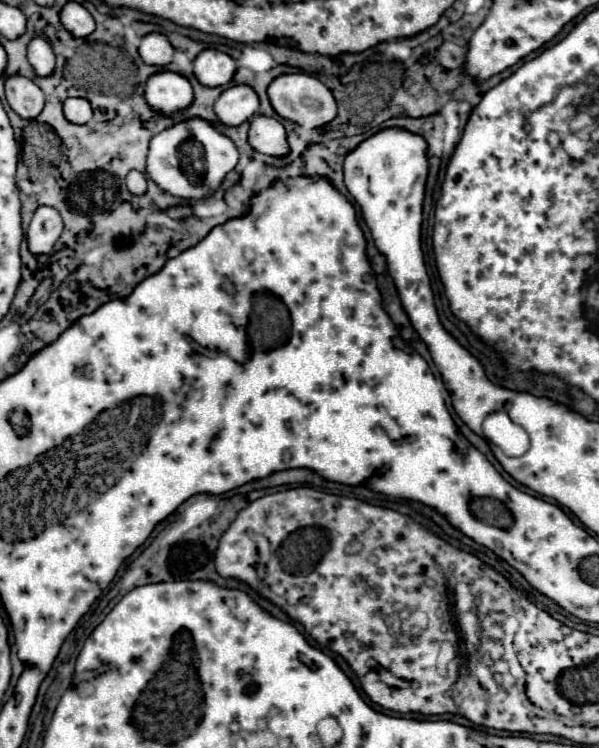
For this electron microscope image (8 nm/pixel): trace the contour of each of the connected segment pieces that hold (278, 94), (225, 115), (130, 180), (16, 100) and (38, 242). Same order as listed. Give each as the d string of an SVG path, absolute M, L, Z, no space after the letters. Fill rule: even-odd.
M283 74L275 78L269 86L269 100L281 118L291 120L303 128L321 128L337 116L337 104L331 90L309 74Z
M231 86L213 104L217 120L225 126L241 126L243 122L251 120L257 110L259 98L249 86Z
M135 170L129 172L129 176L127 176L127 188L129 188L131 194L137 194L137 196L145 194L145 192L147 192L145 176L143 176L141 172L135 172Z
M11 76L5 82L5 96L9 106L27 120L33 120L41 114L45 98L39 86L35 86L29 78L25 76Z
M39 206L27 230L27 242L31 254L49 254L63 232L61 214L51 206Z

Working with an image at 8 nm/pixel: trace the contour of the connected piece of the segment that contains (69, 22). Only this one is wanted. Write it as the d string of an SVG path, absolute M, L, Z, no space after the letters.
M69 2L61 12L63 26L75 36L75 38L87 38L95 30L95 20L91 14L77 2Z

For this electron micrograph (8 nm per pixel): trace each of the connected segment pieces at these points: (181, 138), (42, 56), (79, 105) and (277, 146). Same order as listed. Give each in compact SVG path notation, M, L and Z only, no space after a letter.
M195 118L179 122L165 132L153 136L147 156L149 178L167 194L183 200L203 200L211 198L221 186L225 176L237 166L239 152L235 144L219 134L207 120Z
M35 38L35 42L29 44L27 58L29 58L29 64L33 66L37 76L51 76L53 74L55 54L53 54L51 46L47 46L47 40Z
M67 98L63 102L63 114L71 124L87 124L93 118L91 104L83 98Z
M255 116L249 128L249 146L261 154L283 158L289 154L287 134L277 118Z

